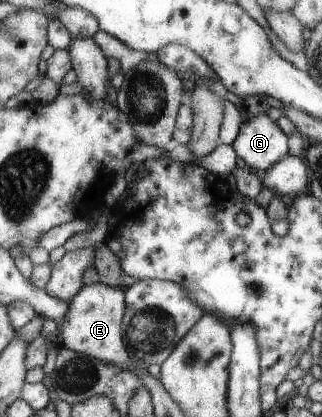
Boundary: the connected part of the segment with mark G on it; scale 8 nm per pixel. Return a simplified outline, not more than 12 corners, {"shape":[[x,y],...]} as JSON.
{"shape":[[265,113],[242,121],[231,147],[256,173],[286,154]]}

